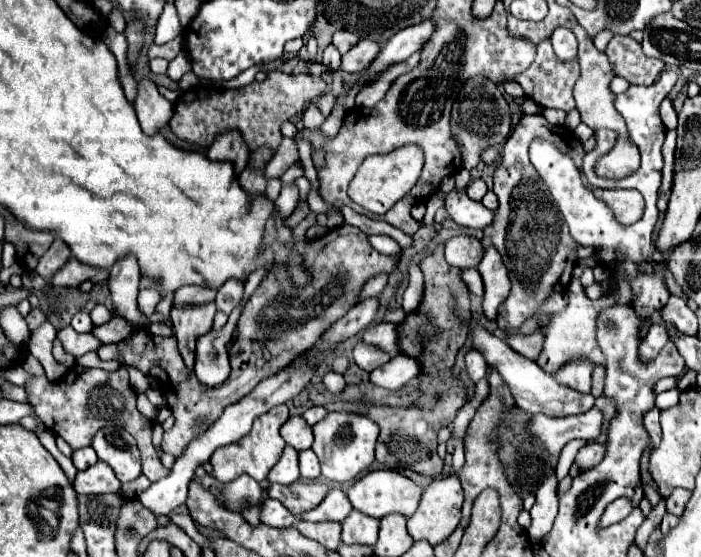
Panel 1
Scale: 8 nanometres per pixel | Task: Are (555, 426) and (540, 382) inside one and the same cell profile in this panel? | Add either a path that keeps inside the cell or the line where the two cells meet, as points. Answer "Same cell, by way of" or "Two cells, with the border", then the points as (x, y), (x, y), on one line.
Two cells, with the border (530, 415), (544, 414), (548, 415), (548, 417), (569, 417), (586, 413), (586, 411), (595, 407)

